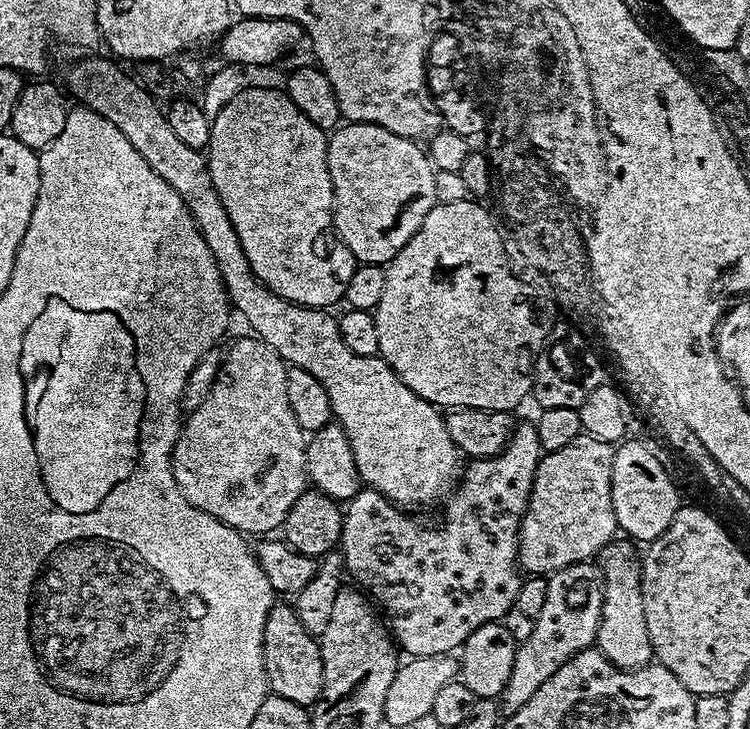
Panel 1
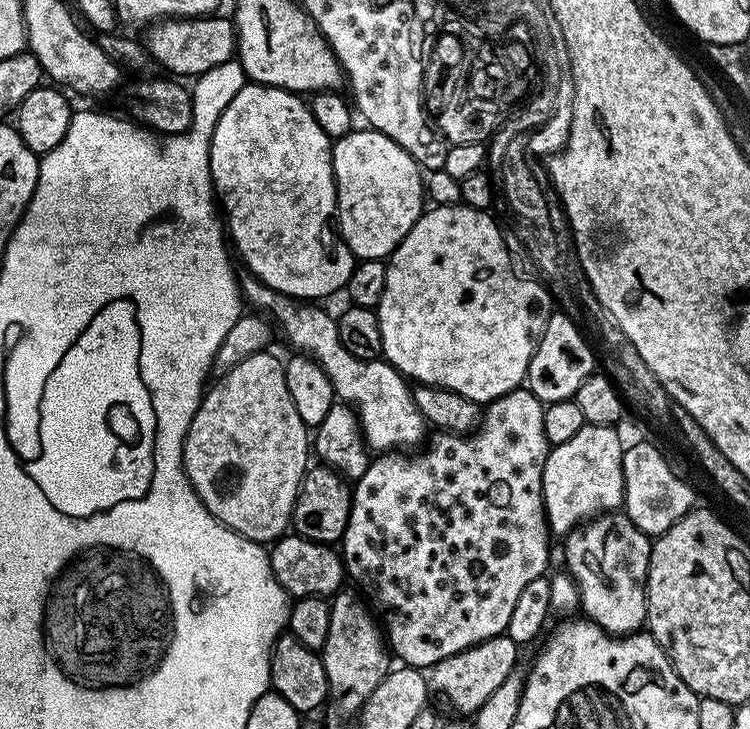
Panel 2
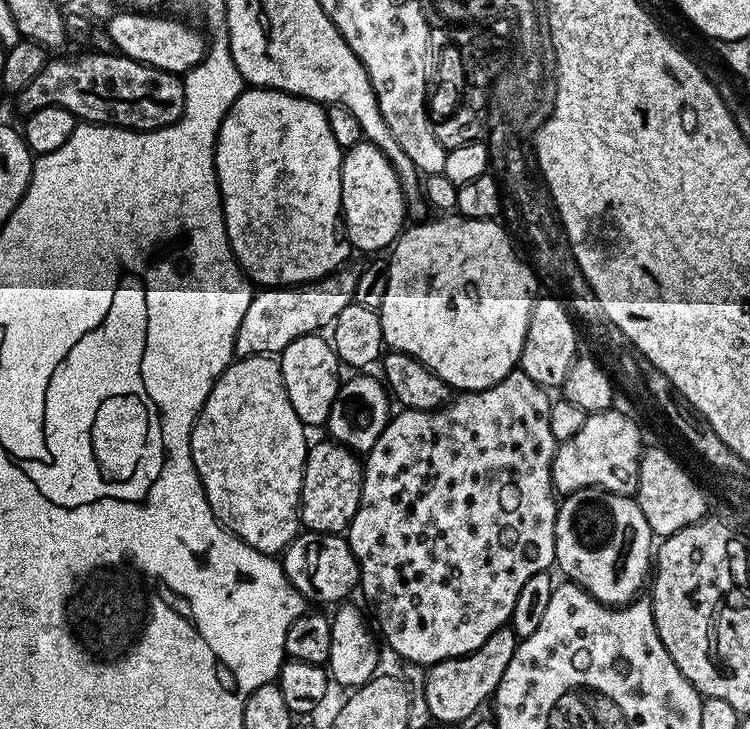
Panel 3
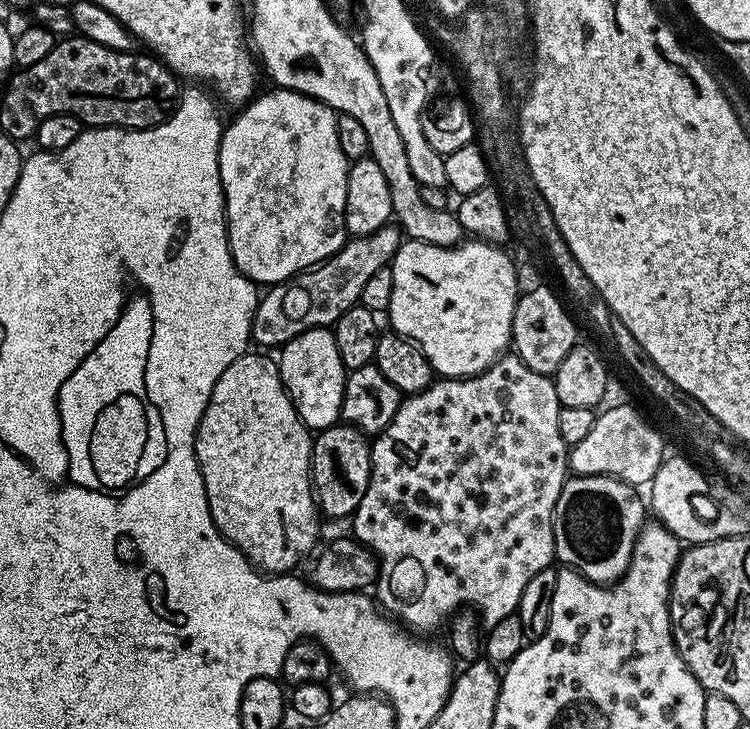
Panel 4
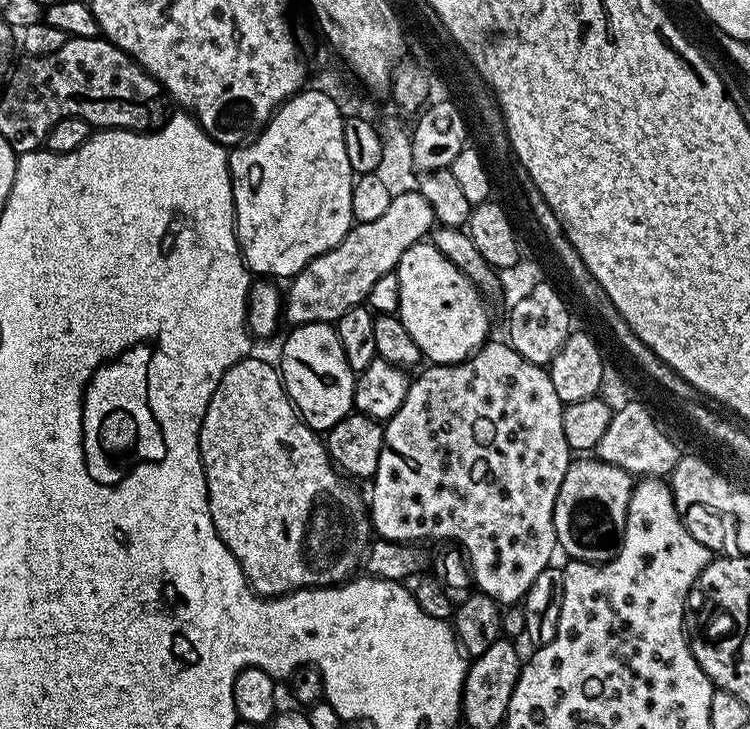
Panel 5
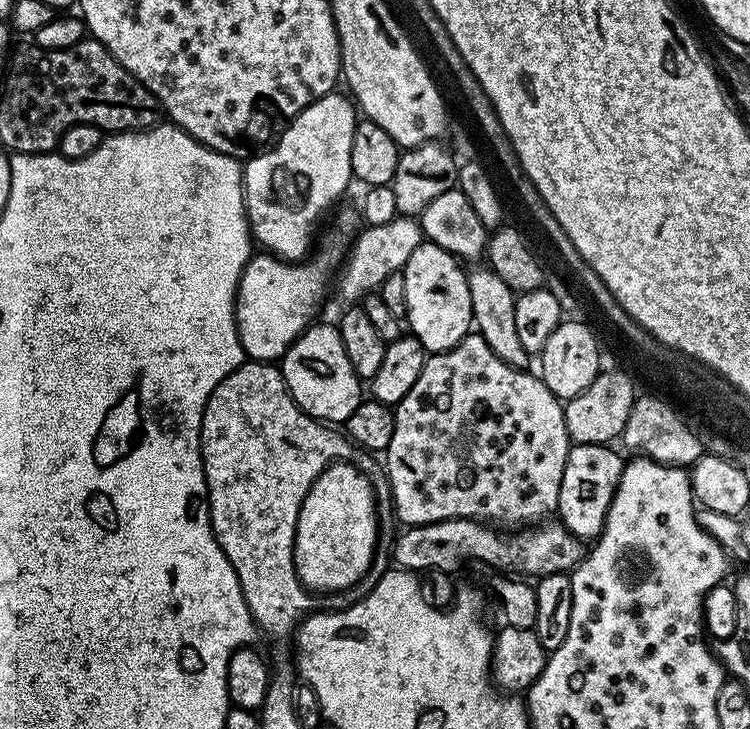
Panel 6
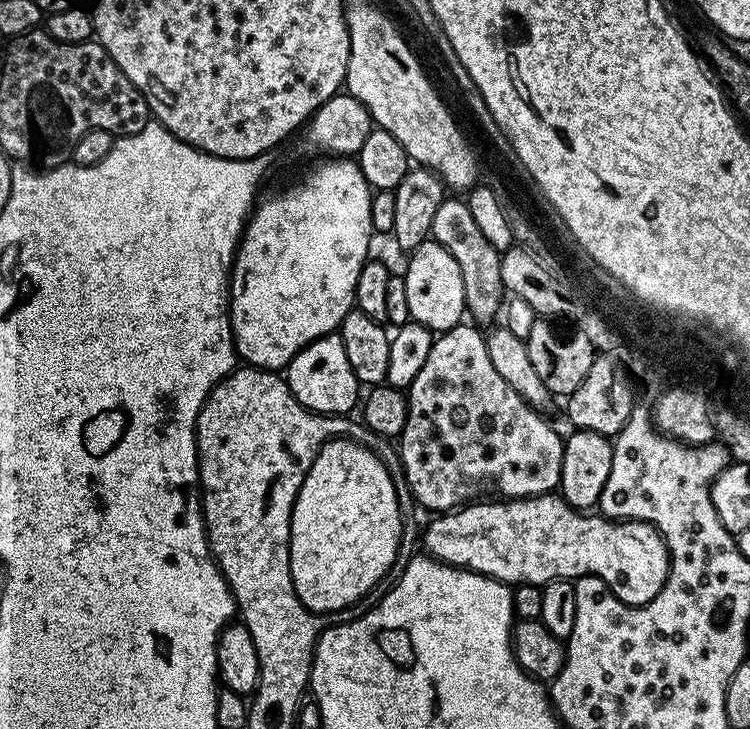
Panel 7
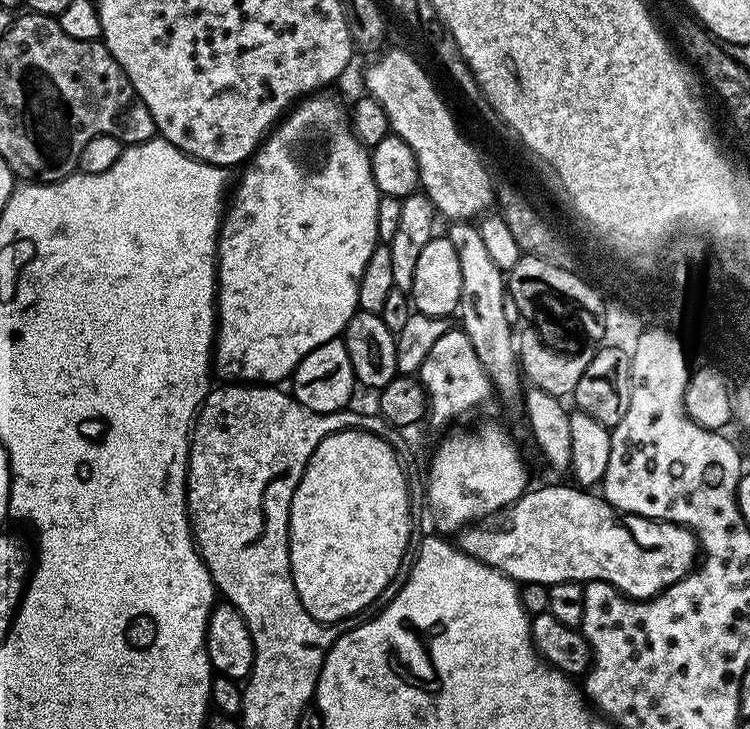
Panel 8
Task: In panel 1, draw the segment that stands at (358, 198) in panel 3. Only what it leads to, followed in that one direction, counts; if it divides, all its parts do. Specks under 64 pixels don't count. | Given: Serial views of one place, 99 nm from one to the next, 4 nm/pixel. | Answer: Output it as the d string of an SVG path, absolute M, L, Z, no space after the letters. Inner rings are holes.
M348 122L343 126L337 127L328 136L328 173L330 174L330 182L332 183L332 222L334 232L338 237L339 243L345 244L356 255L356 259L360 264L387 265L388 261L396 257L398 250L402 250L402 246L406 246L406 242L410 242L410 238L416 233L418 226L422 226L426 214L430 214L430 210L436 207L434 165L429 153L425 149L423 152L420 148L423 147L417 141L402 138L398 134L394 134L377 124Z

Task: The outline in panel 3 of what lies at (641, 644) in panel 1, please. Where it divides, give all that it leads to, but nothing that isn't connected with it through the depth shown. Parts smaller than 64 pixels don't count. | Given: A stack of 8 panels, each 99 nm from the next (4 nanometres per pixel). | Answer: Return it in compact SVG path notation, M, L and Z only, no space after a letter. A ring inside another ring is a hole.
M583 488L582 490L574 490L567 493L559 501L556 510L556 563L555 567L560 568L560 572L565 581L577 584L584 591L588 592L603 604L610 604L613 606L623 606L631 604L633 600L641 595L640 587L645 587L646 581L650 576L650 569L654 564L654 533L650 530L650 522L646 522L646 514L642 514L640 503L638 503L632 496L623 496L622 494L614 494L606 491L605 488Z

